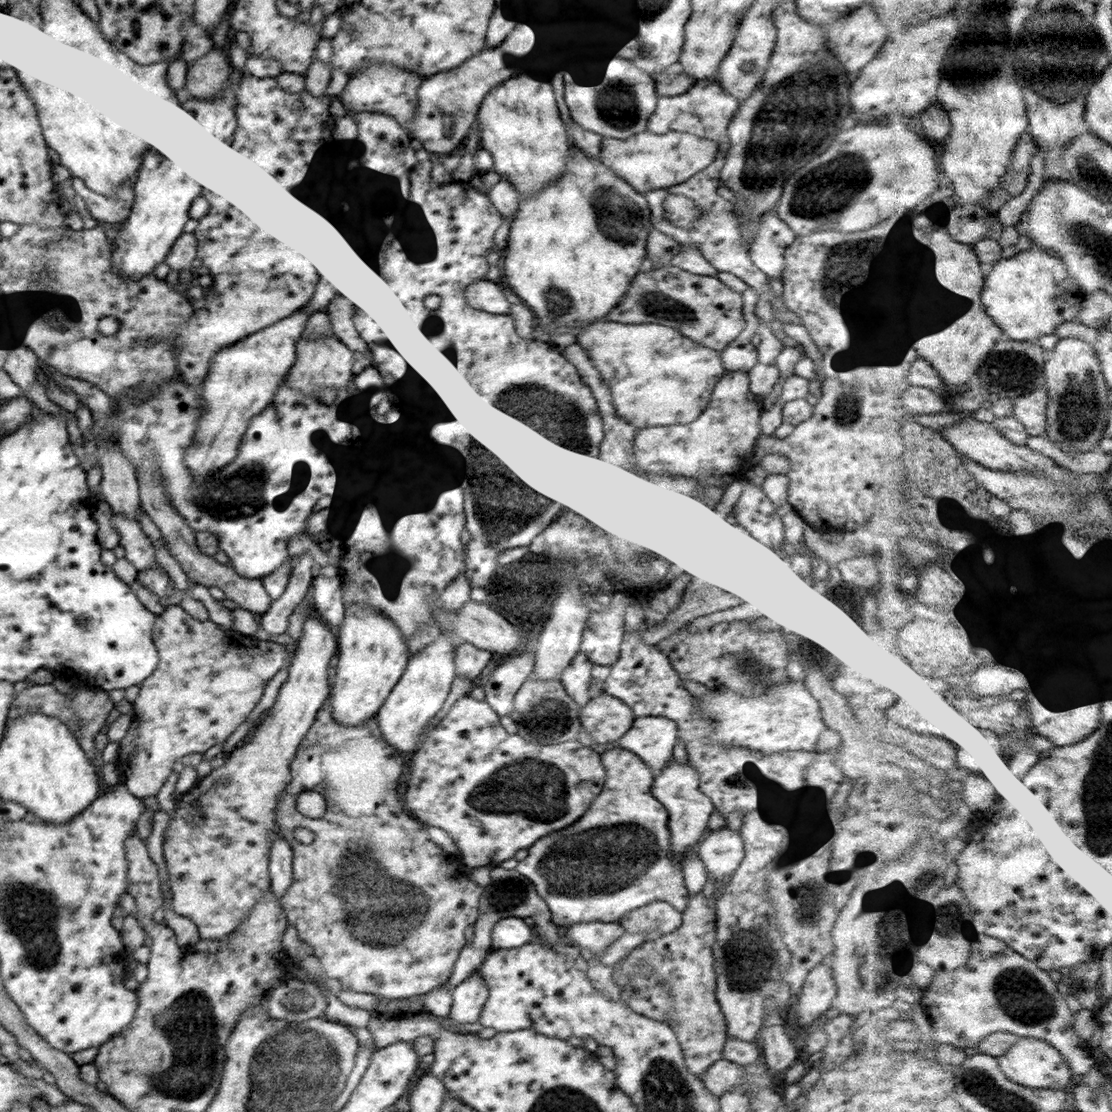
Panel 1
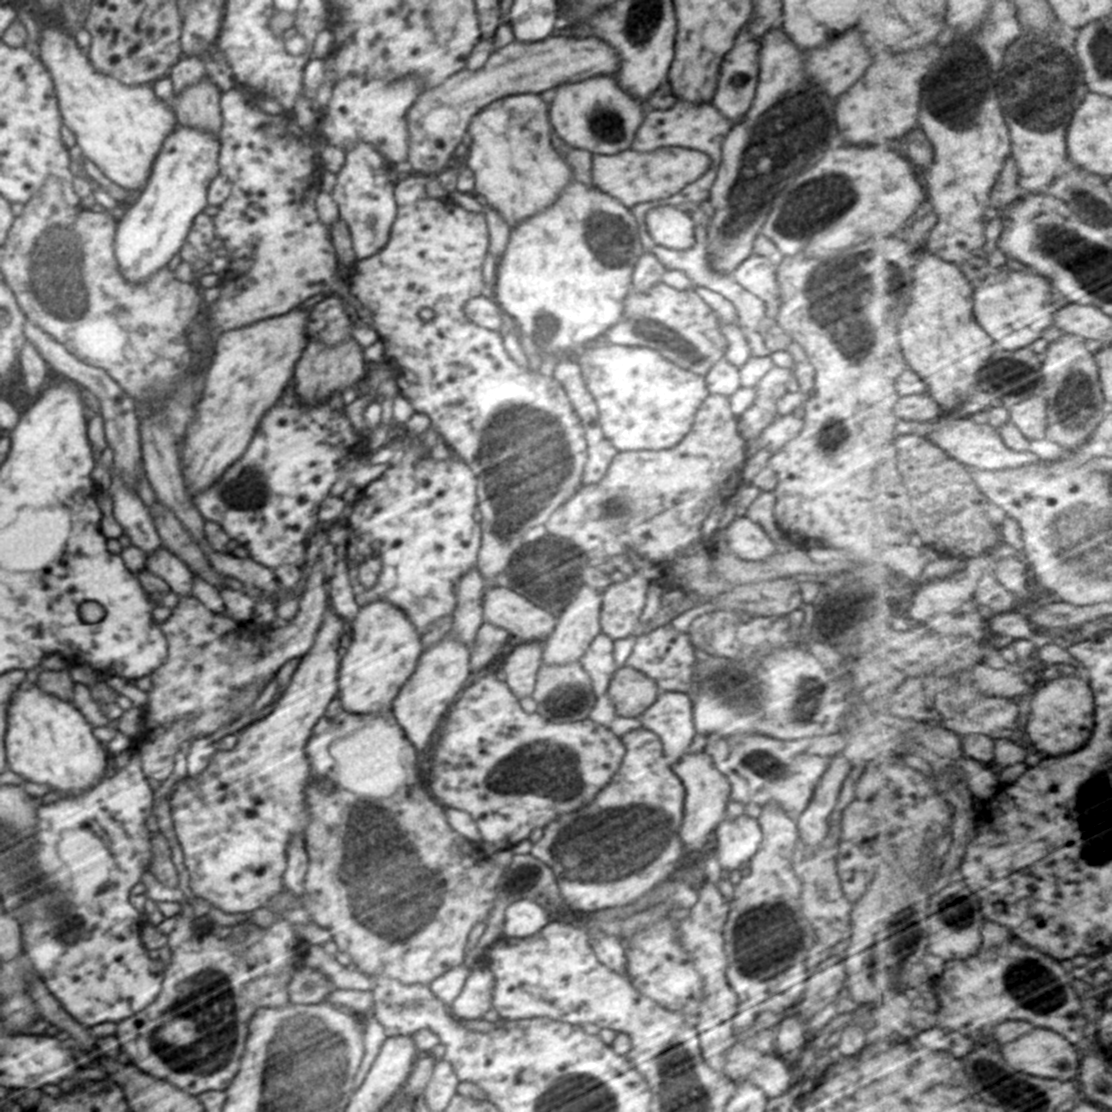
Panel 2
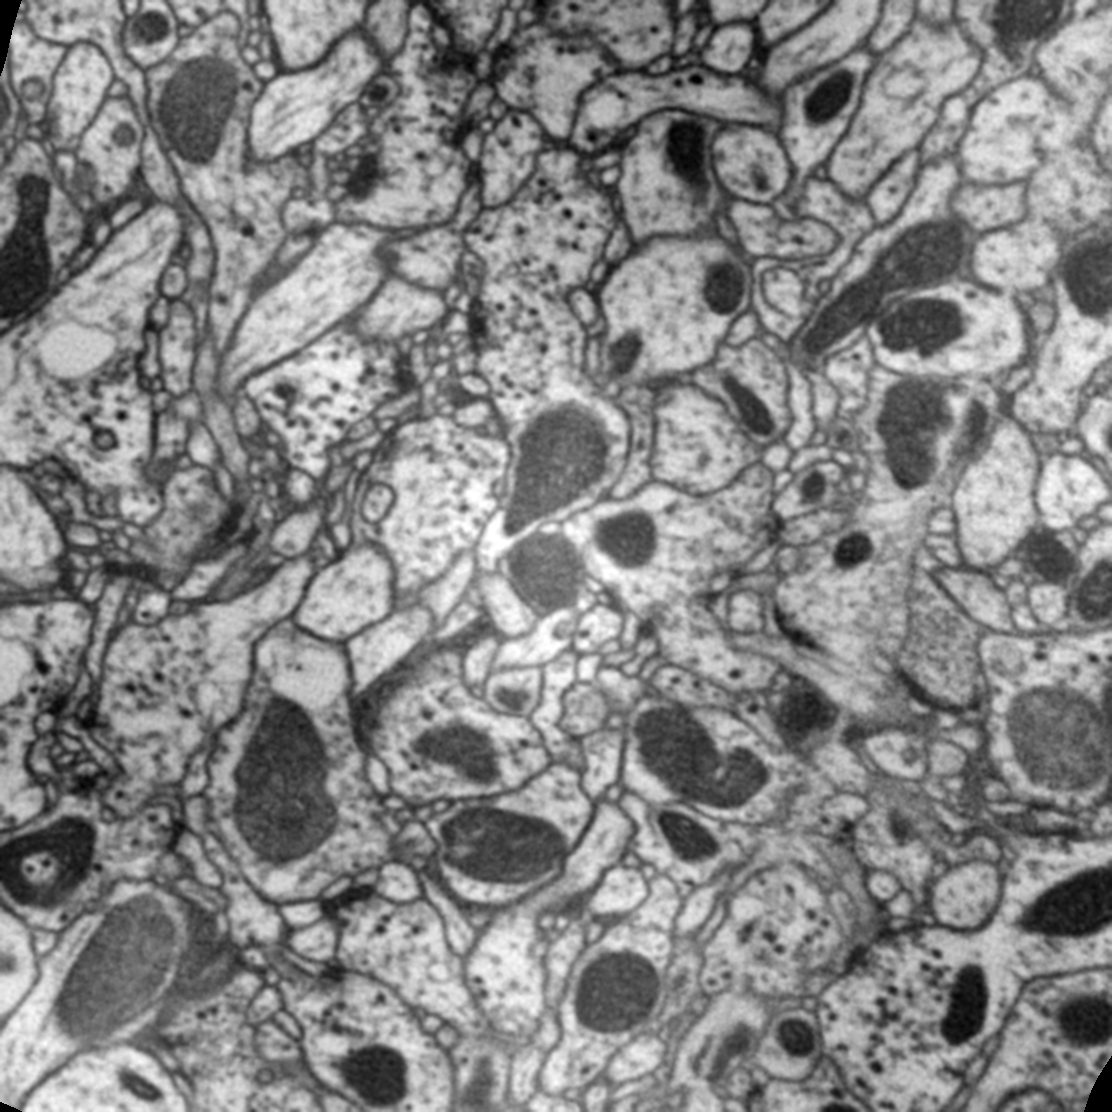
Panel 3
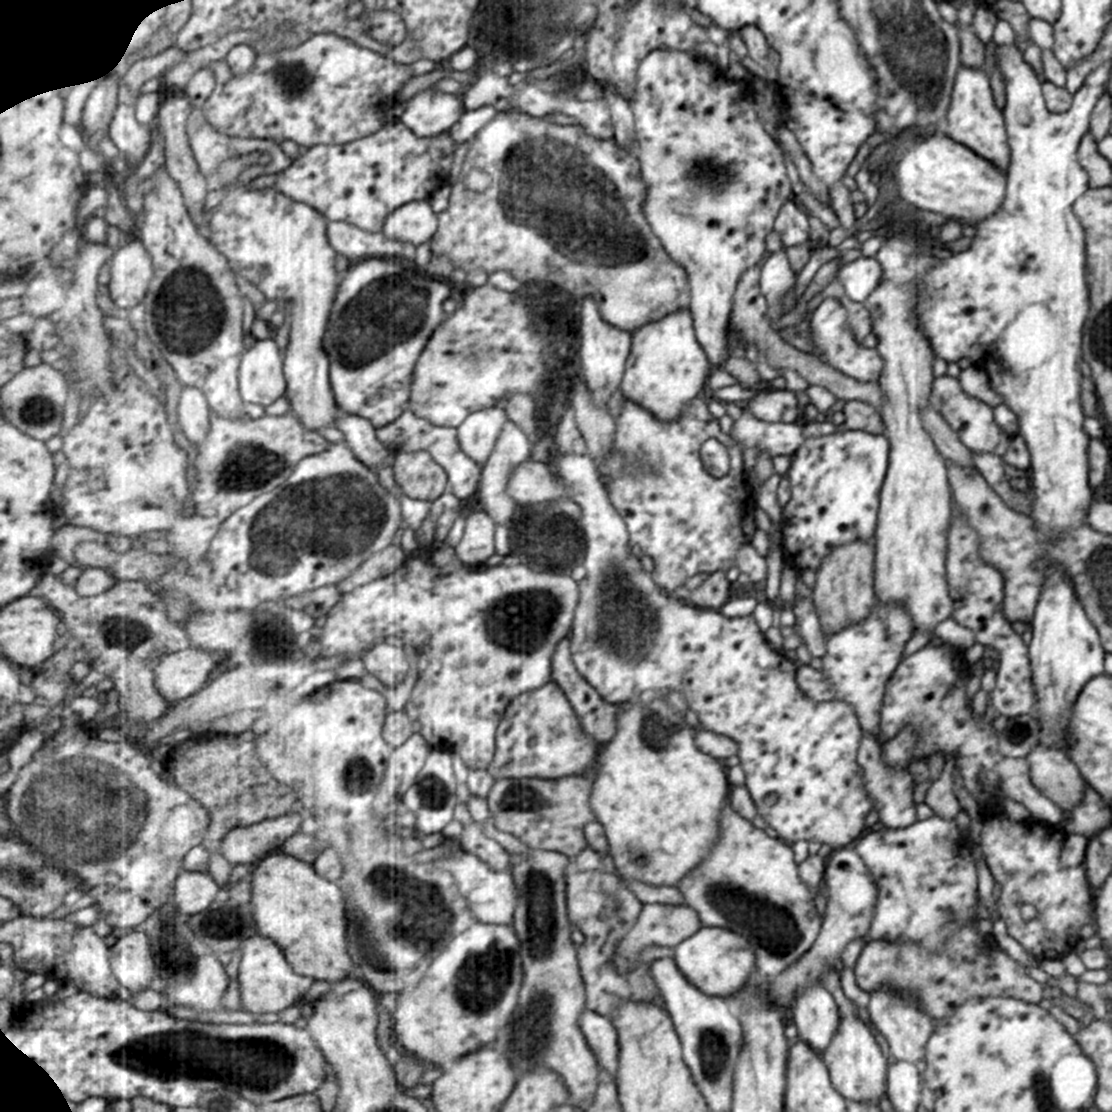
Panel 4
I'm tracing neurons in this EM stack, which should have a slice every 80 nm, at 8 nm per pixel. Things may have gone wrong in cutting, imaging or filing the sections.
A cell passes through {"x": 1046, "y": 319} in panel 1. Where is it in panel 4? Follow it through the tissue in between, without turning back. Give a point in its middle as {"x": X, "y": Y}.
{"x": 264, "y": 985}

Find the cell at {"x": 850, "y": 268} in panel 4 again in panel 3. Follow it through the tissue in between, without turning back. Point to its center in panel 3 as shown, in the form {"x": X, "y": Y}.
{"x": 46, "y": 388}

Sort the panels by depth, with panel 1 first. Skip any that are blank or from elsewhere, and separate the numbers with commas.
1, 2, 3, 4

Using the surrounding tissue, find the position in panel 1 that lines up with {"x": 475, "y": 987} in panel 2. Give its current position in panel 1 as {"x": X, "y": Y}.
{"x": 467, "y": 998}

